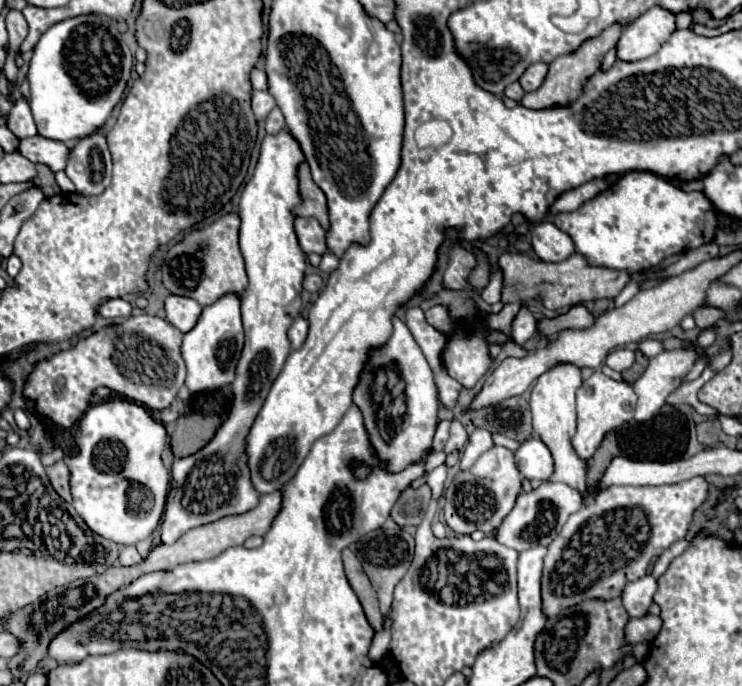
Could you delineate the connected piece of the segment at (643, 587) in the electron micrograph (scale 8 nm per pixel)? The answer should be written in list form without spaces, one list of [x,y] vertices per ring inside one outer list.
[[[644,575],[632,583],[628,583],[622,591],[622,603],[630,617],[642,617],[652,603],[656,593],[656,579],[652,575]]]

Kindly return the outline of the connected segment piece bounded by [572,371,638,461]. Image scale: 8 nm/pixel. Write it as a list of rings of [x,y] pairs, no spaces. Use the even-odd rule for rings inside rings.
[[[594,371],[578,389],[576,393],[578,399],[578,431],[572,439],[572,447],[578,453],[580,459],[590,459],[590,455],[594,455],[596,447],[600,445],[602,437],[620,427],[622,423],[630,421],[634,417],[634,409],[636,409],[636,391],[632,387],[632,383],[628,381],[616,381],[606,377],[602,371]]]

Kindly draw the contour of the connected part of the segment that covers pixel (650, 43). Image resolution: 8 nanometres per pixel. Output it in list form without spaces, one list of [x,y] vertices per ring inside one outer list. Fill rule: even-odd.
[[[660,7],[648,9],[622,31],[616,43],[616,57],[620,61],[640,61],[654,55],[674,33],[674,19],[670,11]]]

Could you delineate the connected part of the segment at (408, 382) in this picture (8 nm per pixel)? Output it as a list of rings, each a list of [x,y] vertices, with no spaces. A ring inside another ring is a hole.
[[[394,317],[394,333],[390,341],[382,349],[370,353],[360,383],[354,389],[354,403],[362,409],[364,425],[372,439],[372,445],[376,447],[376,451],[380,451],[380,457],[388,461],[390,471],[402,471],[408,463],[420,459],[424,451],[432,449],[432,437],[438,425],[438,387],[434,383],[434,373],[420,345],[412,337],[410,329],[398,317]]]

